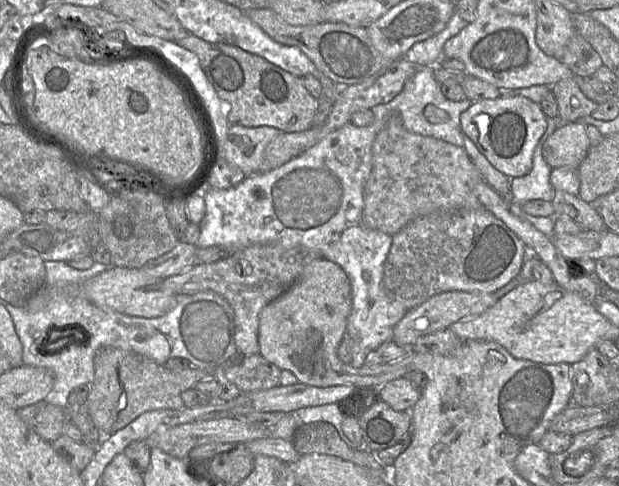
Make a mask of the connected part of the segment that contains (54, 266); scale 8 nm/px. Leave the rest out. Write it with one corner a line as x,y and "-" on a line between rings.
46,261
44,265
46,270
45,286
57,286
58,288
68,284
81,284
88,279
115,267
94,262
91,268
78,270
71,267
65,261

